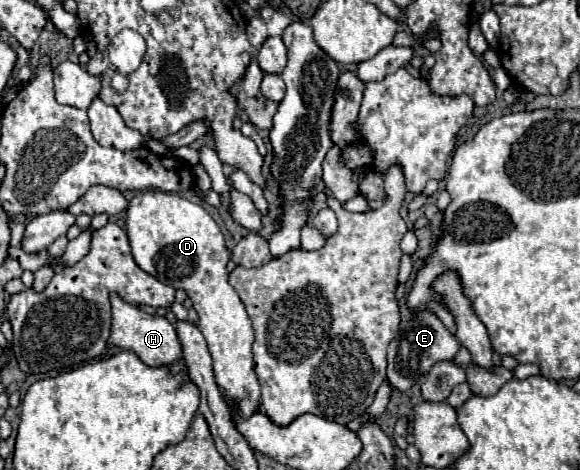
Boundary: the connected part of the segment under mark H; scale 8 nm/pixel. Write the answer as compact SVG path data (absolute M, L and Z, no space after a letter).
M111 294L111 336L109 344L135 352L147 366L165 366L173 364L181 358L181 344L177 340L175 328L169 324L167 318L157 314L145 314L141 308L121 300L119 294Z

